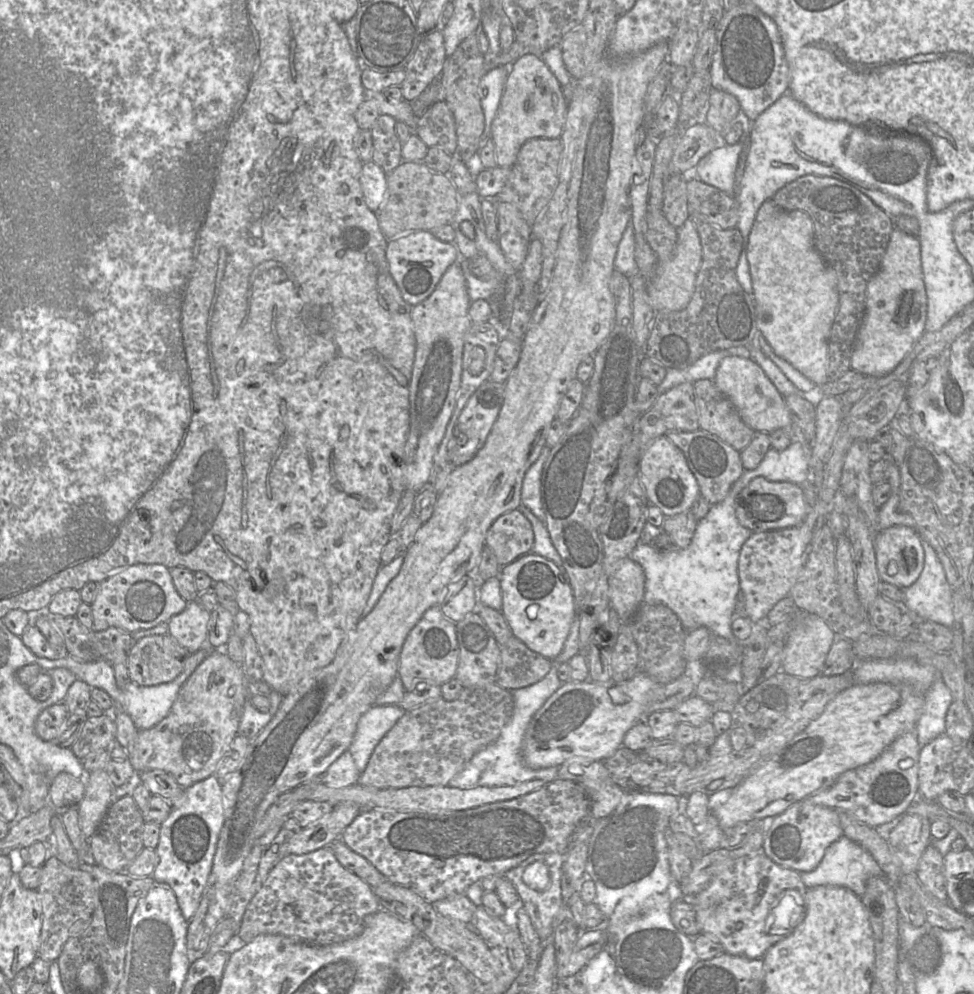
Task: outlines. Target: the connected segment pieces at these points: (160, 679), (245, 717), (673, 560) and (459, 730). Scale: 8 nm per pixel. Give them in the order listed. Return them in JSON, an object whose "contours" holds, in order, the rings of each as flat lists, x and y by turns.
{"contours":[[[169,634,143,637,128,652,129,678,139,686,170,682,181,673,189,654]],[[270,691,268,694,270,708,267,712,260,712,251,704,250,700,246,701,239,722,238,735,252,741,271,721,281,704,282,697,280,693]],[[729,491,724,500,711,505,706,516,697,522,693,538,686,548,659,550,653,544,639,542,630,555,631,559,642,567,645,574,644,603,669,607,678,616,686,631,706,627,713,634,727,638,729,642,739,642,731,629,735,617,736,597,740,590,738,560,743,544,753,533,737,520,736,498,737,496,731,496]],[[496,683,464,688,453,701,439,697,405,711,403,717,376,746,356,785,377,789,447,786,476,753,499,738,511,720,513,711,514,700,511,691]]]}

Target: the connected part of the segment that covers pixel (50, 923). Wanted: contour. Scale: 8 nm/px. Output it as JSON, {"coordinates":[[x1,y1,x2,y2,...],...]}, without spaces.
{"coordinates":[[52,857,42,866,37,893,42,905,38,957,52,963,59,958,67,940,80,935,90,925,96,905,97,883,86,871,70,868,57,857]]}

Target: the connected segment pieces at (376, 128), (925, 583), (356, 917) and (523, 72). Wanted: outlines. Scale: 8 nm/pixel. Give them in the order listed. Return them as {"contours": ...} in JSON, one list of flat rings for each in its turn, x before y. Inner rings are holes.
{"contours":[[[380,114,371,128,373,152,372,161,388,174,402,162,402,145,396,134,396,120,387,114]],[[921,539,925,558,923,570,914,584,904,590,904,610,923,620,953,628,952,589,935,550]],[[323,847,308,854,286,856,274,867,248,904,238,936,244,943,249,943,262,934,277,934,313,945,335,944,360,935,364,929,365,917,380,909,374,889,344,868,331,847]],[[527,53,511,66,499,109,491,125,496,163,511,168,522,145,532,138,560,138,568,101,562,87,540,56]]]}

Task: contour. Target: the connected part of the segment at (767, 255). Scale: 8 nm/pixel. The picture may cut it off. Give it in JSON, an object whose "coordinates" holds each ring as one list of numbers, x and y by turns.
{"coordinates":[[772,199,766,200,757,212,749,234,747,258,758,330,777,356,789,362,820,389,829,380,828,345,839,297,835,272,814,246,814,226,811,218,804,211,785,211]]}

